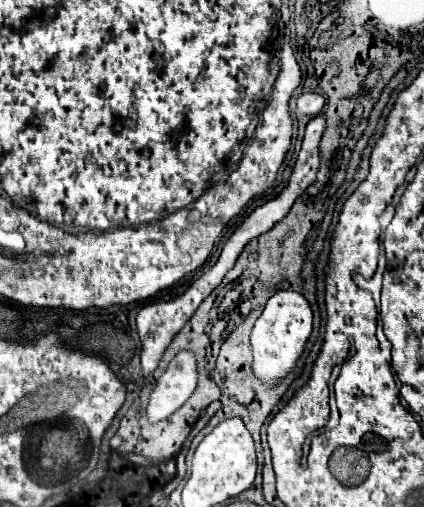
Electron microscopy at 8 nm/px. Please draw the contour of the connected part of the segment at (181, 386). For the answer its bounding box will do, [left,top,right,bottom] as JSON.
[146,349,198,423]

